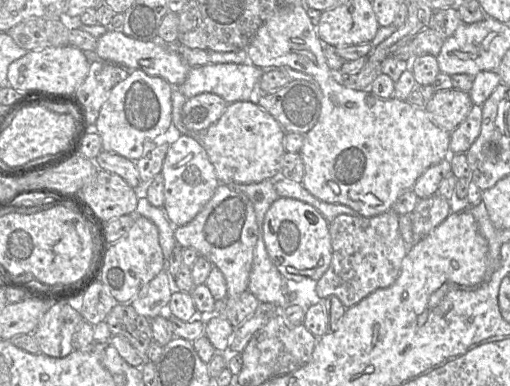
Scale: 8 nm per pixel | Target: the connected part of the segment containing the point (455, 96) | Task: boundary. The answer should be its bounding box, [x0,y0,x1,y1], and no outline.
[425,88,472,133]

